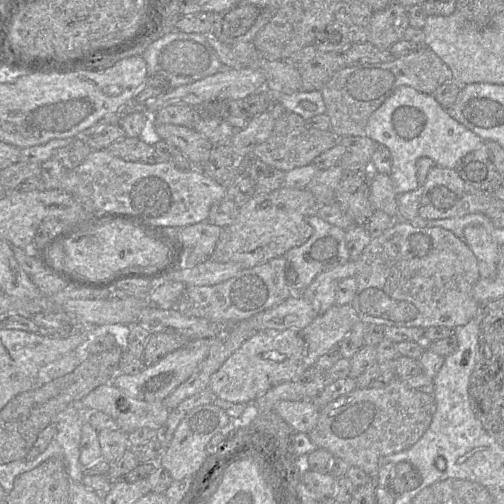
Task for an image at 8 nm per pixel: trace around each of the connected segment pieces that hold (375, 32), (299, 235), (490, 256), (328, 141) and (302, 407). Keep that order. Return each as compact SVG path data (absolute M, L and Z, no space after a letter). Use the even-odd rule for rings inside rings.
M393 2L373 14L368 24L368 42L381 50L388 50L403 39L404 31L408 27L408 8Z
M280 187L270 193L255 194L240 205L235 223L223 227L209 259L235 262L248 269L285 256L288 250L302 245L312 235L313 229L307 220L310 215L315 215L316 207L314 196L305 188Z
M479 225L467 226L464 229L464 240L477 259L480 278L493 277L497 271L501 245Z
M285 111L276 119L270 137L265 142L257 145L252 153L268 166L288 172L294 168L311 164L320 154L339 145L341 141L342 136L333 131L315 129L300 115Z
M285 400L273 407L273 411L287 422L294 432L307 434L316 426L320 409L313 400Z

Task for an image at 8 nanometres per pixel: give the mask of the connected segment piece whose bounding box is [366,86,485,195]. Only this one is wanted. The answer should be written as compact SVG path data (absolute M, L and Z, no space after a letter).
M410 86L398 87L371 115L366 126L366 136L389 149L392 155L390 178L398 195L418 187L416 174L416 162L418 159L430 158L435 162L436 166L455 169L464 156L485 142L477 134L452 118L433 95L418 92Z

